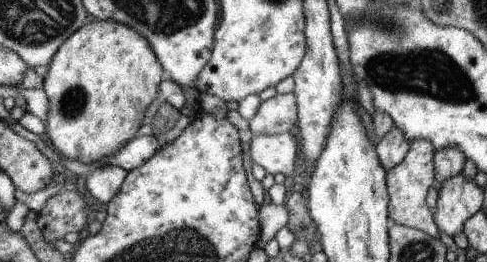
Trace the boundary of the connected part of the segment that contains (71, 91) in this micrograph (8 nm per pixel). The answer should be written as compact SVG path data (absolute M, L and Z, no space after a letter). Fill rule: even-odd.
M114 21L86 23L48 65L43 90L49 102L44 137L64 159L93 163L137 137L164 69L150 41L131 26Z

